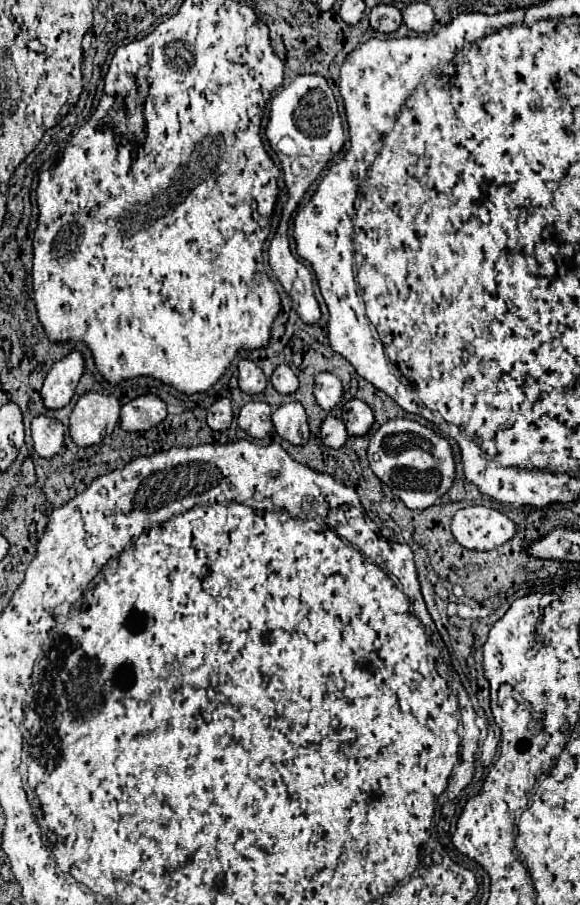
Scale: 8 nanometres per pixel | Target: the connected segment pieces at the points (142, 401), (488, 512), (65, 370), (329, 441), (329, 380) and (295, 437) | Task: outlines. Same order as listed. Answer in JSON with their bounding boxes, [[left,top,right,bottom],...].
[[119,393,167,431],[451,507,515,549],[41,349,85,409],[321,415,347,449],[315,373,341,409],[273,401,309,445]]

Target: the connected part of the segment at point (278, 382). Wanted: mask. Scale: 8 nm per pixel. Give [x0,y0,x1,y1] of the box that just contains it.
[271,363,299,393]

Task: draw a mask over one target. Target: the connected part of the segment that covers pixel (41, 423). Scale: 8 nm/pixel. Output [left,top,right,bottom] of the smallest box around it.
[31,415,65,457]

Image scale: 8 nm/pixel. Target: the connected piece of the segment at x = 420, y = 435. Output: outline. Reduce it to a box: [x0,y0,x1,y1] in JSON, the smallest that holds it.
[367,419,455,509]

